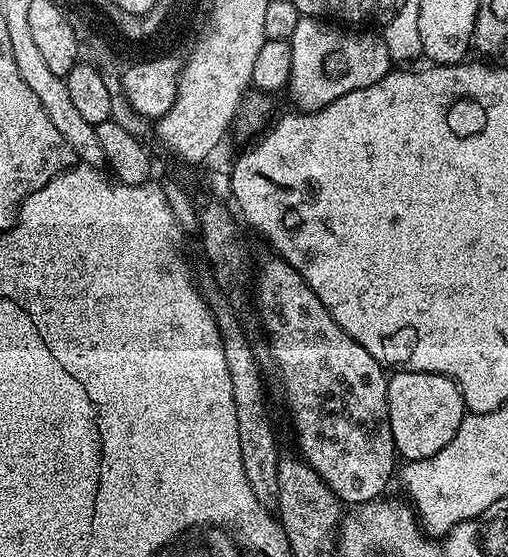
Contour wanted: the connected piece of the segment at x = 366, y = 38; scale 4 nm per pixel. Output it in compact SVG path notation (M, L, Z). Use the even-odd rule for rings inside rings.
M301 17L291 44L291 78L288 94L303 113L320 111L350 90L364 89L388 75L392 68L389 51L379 35L356 34L315 17Z

